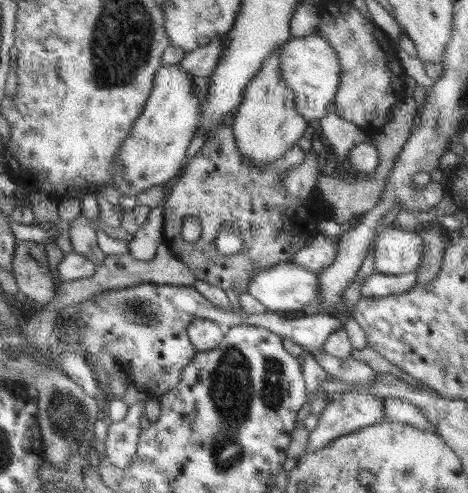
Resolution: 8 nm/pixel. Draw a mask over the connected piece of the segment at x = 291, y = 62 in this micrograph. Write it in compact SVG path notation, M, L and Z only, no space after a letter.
M317 31L304 38L291 38L281 48L279 74L286 86L294 91L297 113L307 121L322 118L328 112L340 82L340 73L335 50Z

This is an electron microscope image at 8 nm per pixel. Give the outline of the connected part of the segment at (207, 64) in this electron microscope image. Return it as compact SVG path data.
M227 34L213 38L206 46L185 54L179 67L193 76L209 76L217 67L218 59L227 45Z

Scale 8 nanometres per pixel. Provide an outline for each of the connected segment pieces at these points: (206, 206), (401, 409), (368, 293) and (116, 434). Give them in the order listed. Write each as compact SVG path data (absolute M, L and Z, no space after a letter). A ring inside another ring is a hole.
M235 112L229 114L223 120L222 126L216 132L208 134L204 146L198 150L196 155L185 164L176 179L169 185L167 196L162 203L163 238L165 244L193 272L197 280L208 282L225 291L230 288L238 288L245 292L249 280L254 278L261 270L276 263L290 261L296 251L308 246L314 237L321 232L317 226L318 221L333 218L333 213L327 213L325 200L317 196L311 196L306 200L298 200L292 196L281 181L281 174L287 170L302 164L304 154L300 146L287 150L278 160L271 162L265 168L254 167L245 156L239 153L234 139L233 126L236 116ZM196 216L202 223L200 238L194 242L185 242L181 236L182 223L185 218ZM223 230L236 231L243 240L242 250L238 254L224 256L215 247L215 238Z
M396 396L385 397L382 413L384 413L383 422L395 421L437 434L434 425L426 419L426 416L416 405L408 402L408 400Z
M415 271L398 275L375 272L364 279L360 294L362 297L397 295L409 291L416 284L417 274Z
M145 402L130 406L124 420L108 423L107 453L110 463L119 469L126 468L136 454L137 442L141 433L141 418L145 413Z

